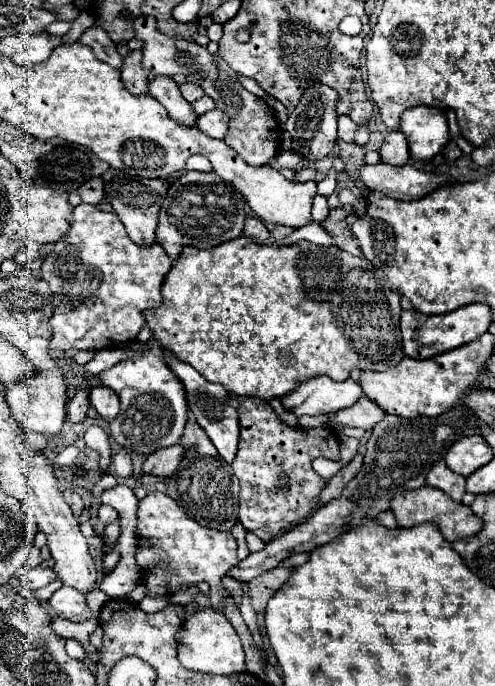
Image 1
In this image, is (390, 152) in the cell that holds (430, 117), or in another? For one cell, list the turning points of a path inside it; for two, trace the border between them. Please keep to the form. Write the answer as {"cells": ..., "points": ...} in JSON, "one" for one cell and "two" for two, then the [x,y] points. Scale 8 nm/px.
{"cells":"two","points":[[400,129],[403,131],[403,134],[406,134],[407,142],[409,145],[410,157]]}

